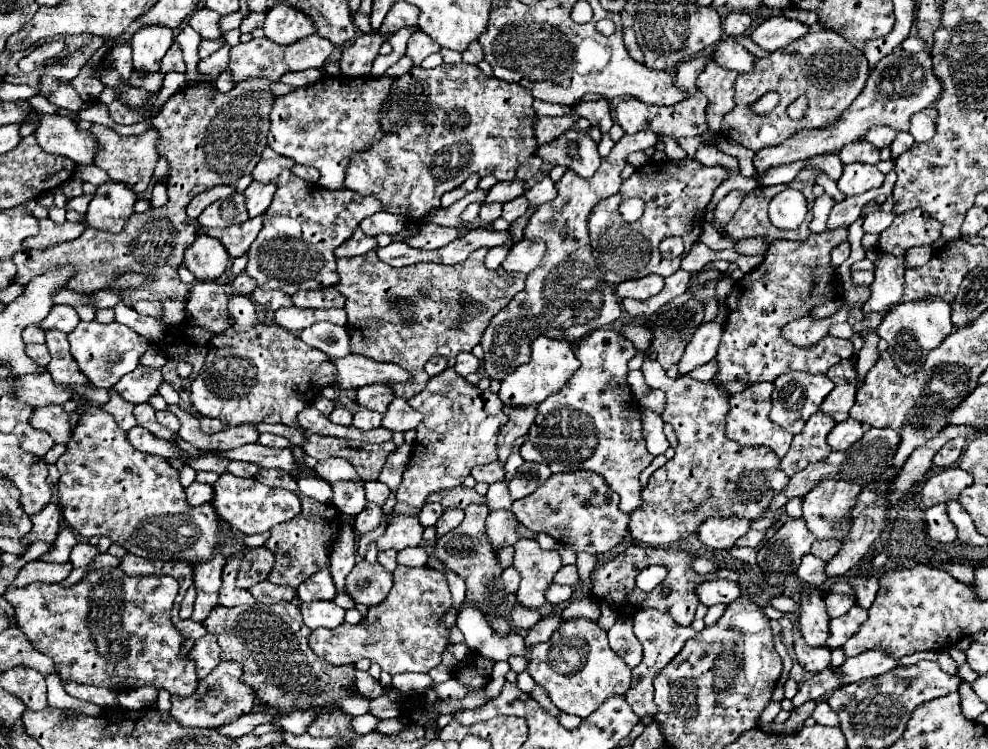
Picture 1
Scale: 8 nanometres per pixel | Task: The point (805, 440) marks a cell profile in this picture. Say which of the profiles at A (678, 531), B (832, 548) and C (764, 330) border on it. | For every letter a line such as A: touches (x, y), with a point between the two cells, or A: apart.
A: touches (783, 470)
B: apart
C: apart

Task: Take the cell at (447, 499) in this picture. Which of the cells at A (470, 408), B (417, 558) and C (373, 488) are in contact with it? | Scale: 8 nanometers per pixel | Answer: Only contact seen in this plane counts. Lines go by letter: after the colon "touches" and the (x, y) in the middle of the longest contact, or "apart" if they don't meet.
A: touches (441, 490)
B: apart
C: apart

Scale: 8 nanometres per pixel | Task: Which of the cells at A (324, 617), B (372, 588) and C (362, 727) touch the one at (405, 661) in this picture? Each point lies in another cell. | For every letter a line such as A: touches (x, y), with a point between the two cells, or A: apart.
A: touches (329, 627)
B: touches (387, 594)
C: apart

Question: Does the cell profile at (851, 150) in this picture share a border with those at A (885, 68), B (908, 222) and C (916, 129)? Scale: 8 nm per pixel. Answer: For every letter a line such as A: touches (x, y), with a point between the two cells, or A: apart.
A: touches (850, 142)
B: apart
C: apart

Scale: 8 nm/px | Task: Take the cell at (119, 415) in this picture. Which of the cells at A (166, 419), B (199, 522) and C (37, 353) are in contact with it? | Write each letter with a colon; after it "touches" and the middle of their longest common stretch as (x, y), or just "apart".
A: apart
B: touches (114, 419)
C: apart

